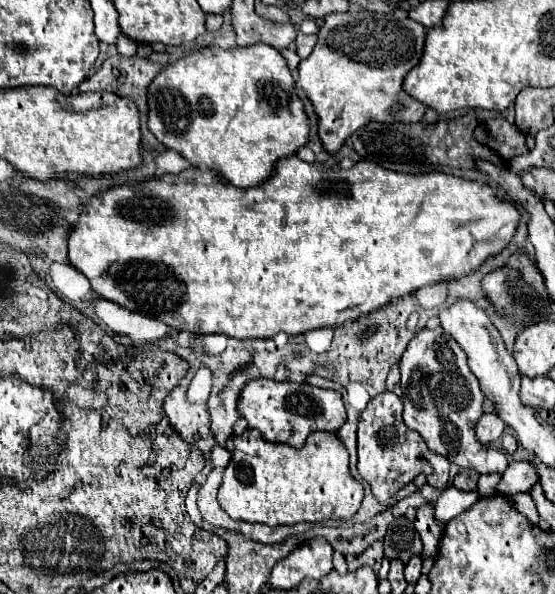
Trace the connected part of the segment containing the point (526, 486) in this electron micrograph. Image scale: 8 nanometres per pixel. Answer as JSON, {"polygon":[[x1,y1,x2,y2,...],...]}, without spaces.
{"polygon":[[534,460,510,462,508,470,502,474,498,492,502,492,504,496,512,496,518,492,530,492,536,482,538,482,538,476,536,476]]}

